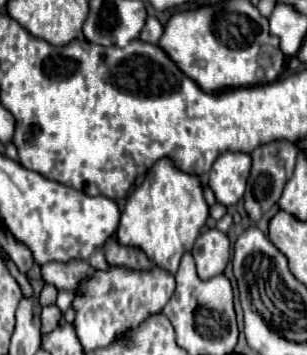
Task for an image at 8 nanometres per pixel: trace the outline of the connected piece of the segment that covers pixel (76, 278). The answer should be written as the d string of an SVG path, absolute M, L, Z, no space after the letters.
M71 260L67 264L57 264L57 262L49 262L45 266L41 266L43 272L43 280L47 284L53 284L57 290L77 290L81 286L81 280L93 276L95 268L89 266L89 262L83 260Z

